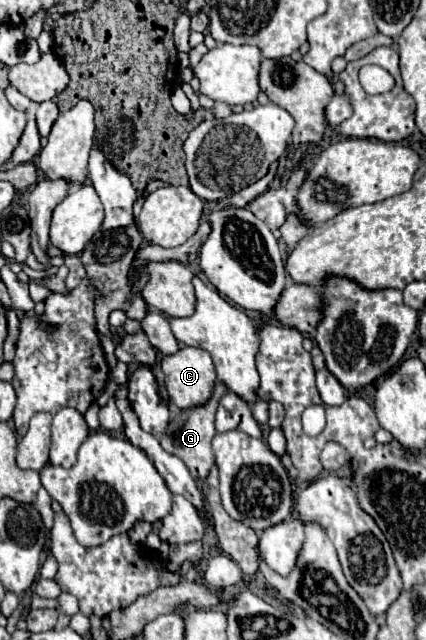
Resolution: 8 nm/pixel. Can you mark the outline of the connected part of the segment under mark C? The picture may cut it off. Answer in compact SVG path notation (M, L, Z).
M182 346L176 354L164 356L160 360L160 368L164 372L164 382L166 382L168 396L170 396L172 404L176 404L180 410L202 406L210 400L214 384L216 384L216 372L214 372L212 358L206 350L192 348L192 346Z

